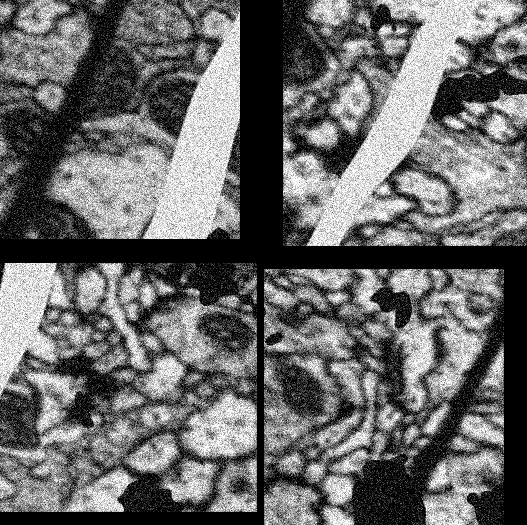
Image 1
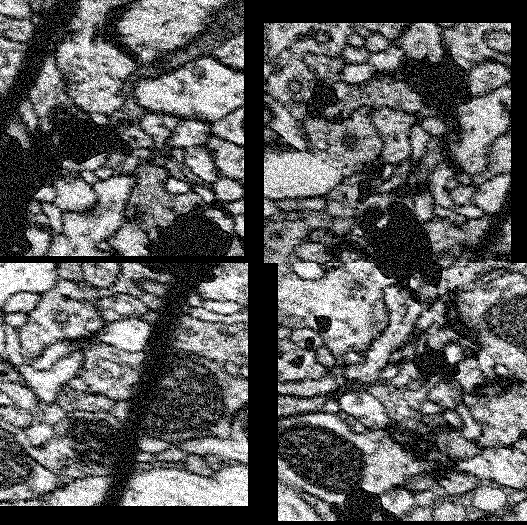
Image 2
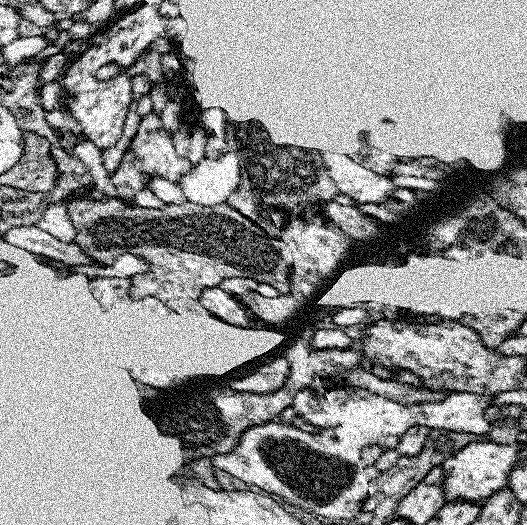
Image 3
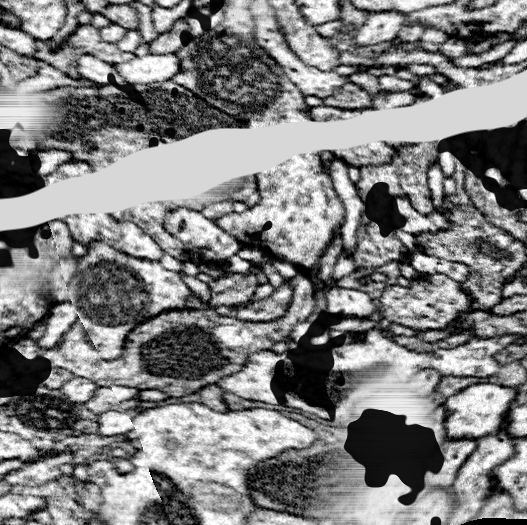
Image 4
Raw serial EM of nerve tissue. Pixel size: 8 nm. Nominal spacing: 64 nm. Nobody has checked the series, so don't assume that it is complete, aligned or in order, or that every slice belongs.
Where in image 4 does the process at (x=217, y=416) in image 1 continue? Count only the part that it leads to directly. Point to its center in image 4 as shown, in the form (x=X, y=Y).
(x=477, y=411)

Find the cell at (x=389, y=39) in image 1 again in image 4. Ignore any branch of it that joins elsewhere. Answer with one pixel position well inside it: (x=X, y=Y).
(x=384, y=26)

